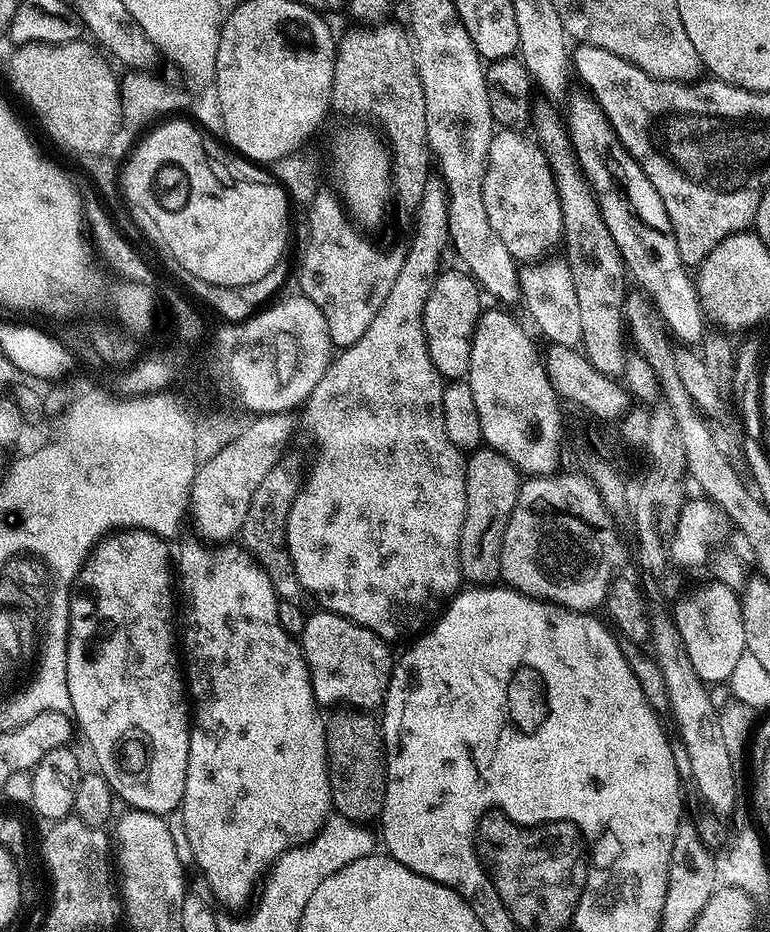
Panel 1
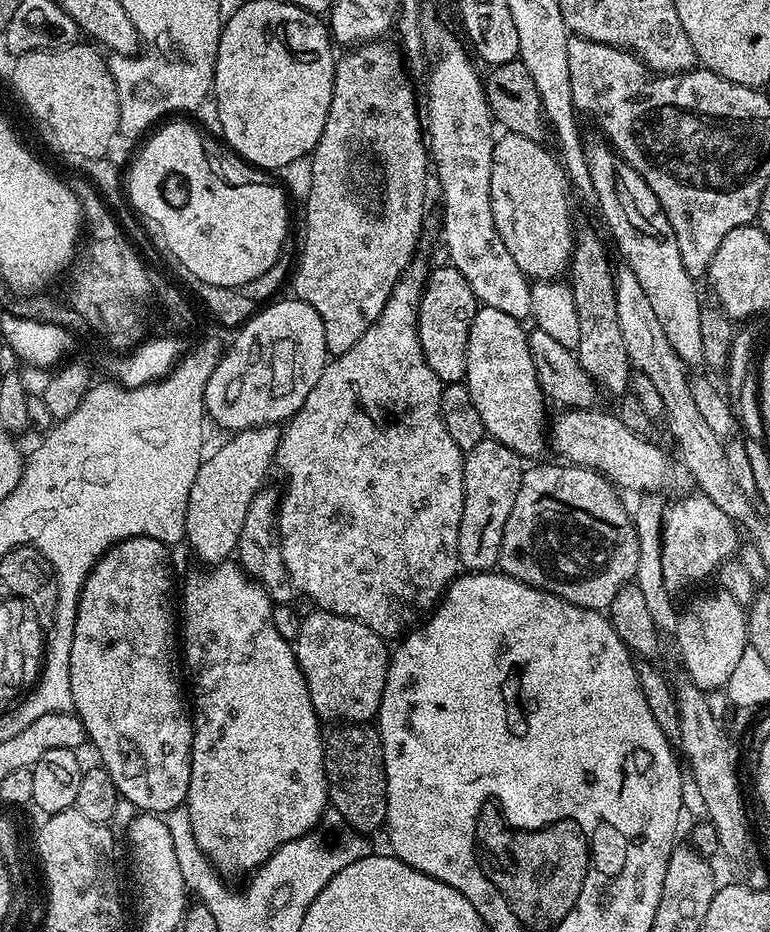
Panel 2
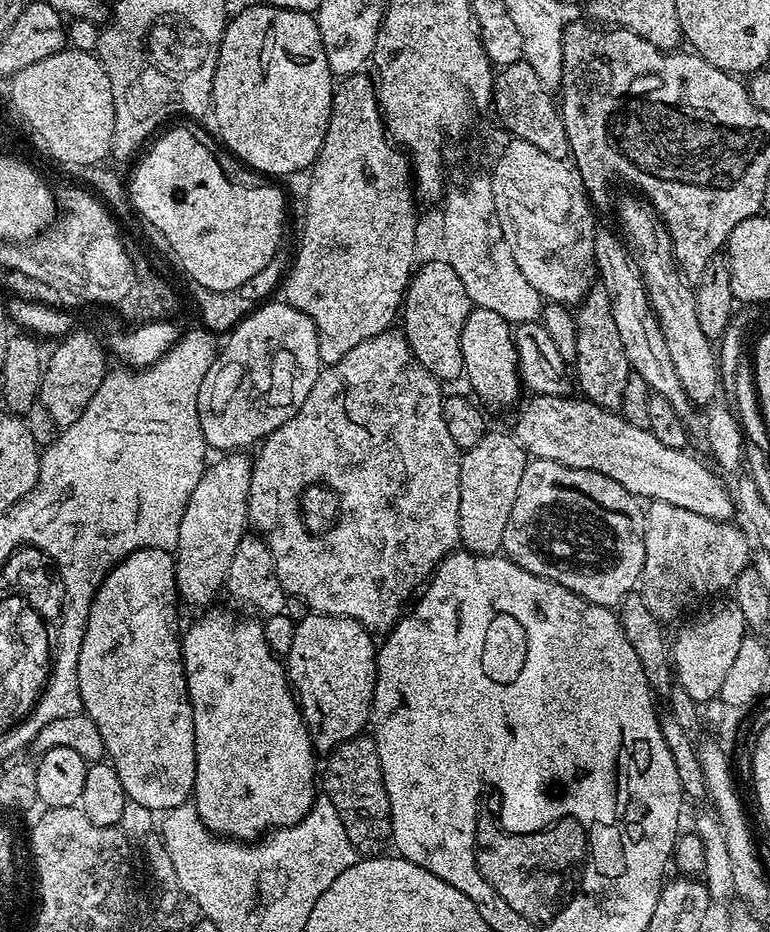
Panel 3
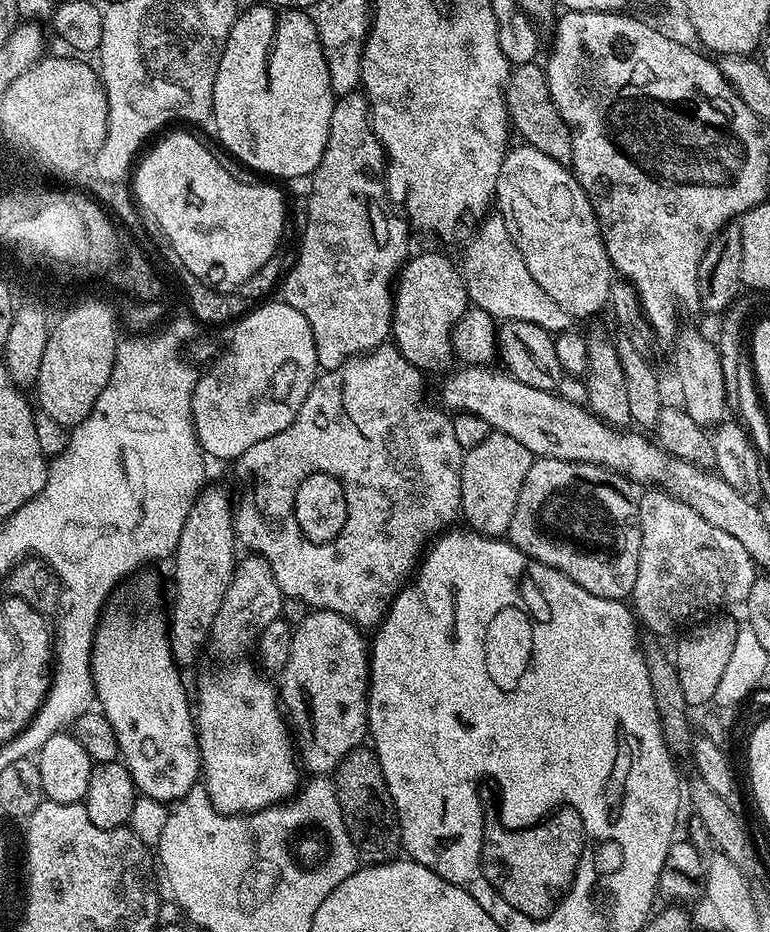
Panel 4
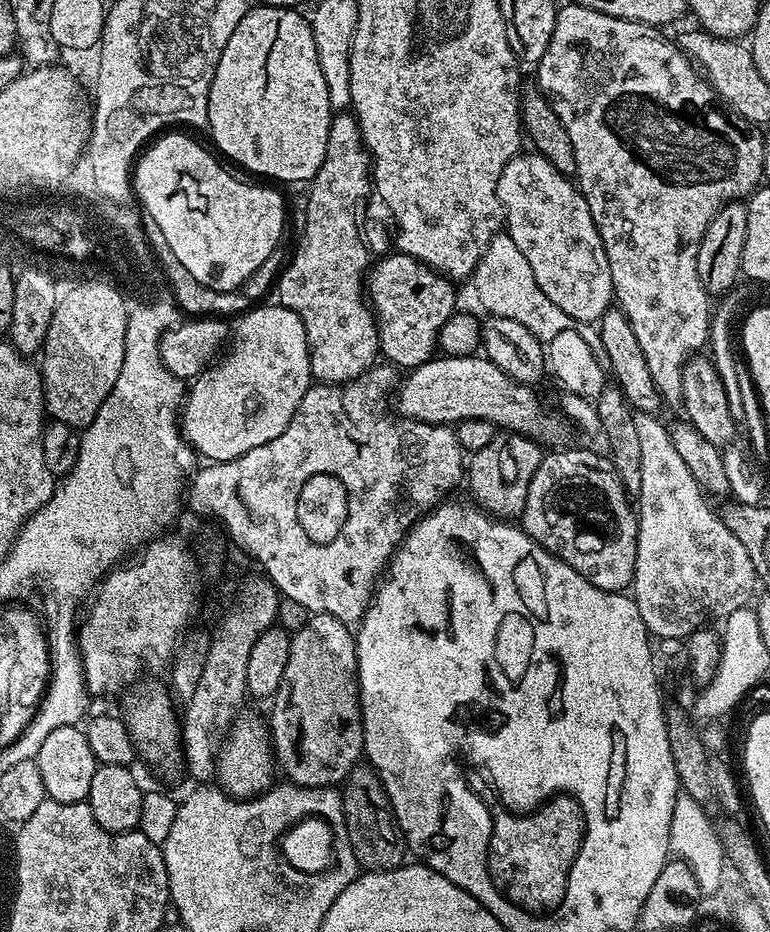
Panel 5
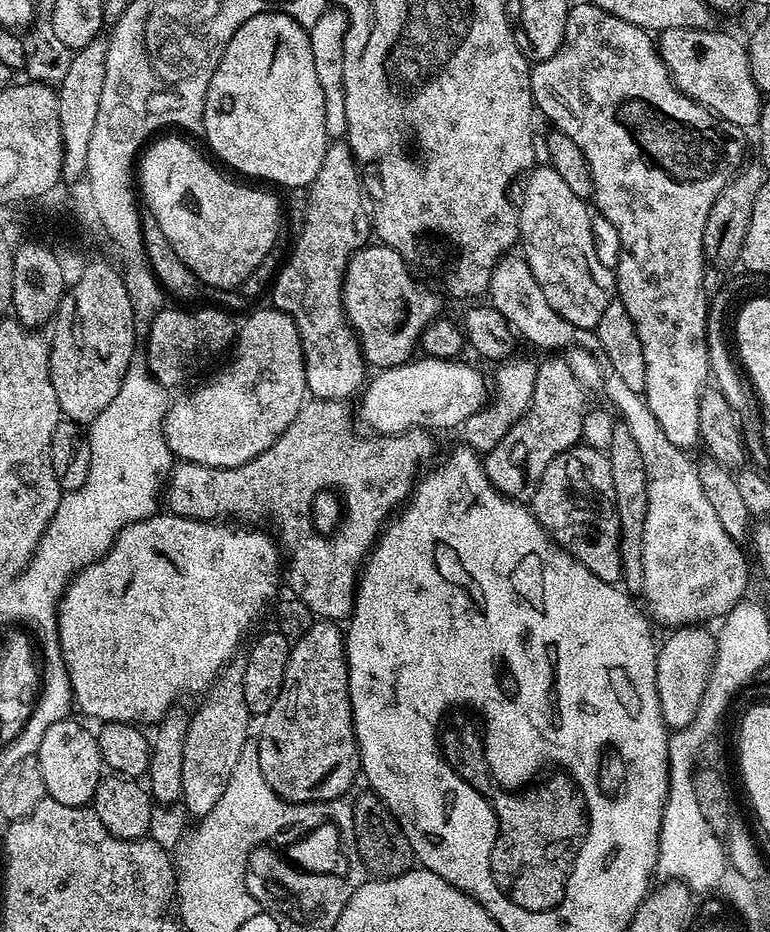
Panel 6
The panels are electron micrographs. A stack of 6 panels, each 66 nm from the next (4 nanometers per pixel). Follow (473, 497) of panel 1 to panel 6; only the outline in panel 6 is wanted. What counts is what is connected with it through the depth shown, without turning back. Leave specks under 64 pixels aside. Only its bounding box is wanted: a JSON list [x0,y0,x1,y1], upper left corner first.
[483,354,590,501]

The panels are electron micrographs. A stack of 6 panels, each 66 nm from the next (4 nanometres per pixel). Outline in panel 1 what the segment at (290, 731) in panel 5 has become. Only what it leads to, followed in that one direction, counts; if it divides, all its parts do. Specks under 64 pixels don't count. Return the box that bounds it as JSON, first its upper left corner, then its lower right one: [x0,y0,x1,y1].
[298,610,394,710]

